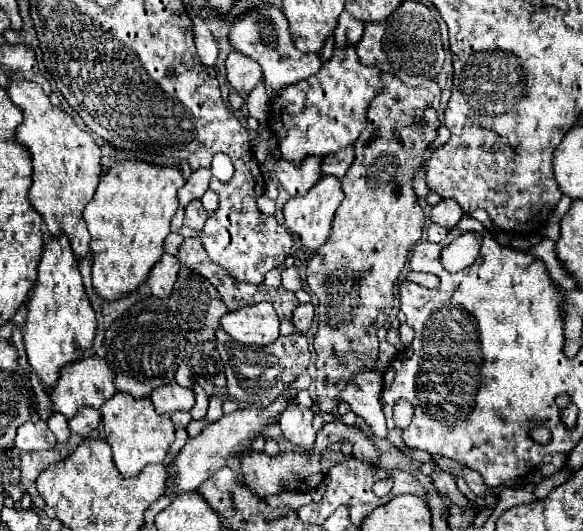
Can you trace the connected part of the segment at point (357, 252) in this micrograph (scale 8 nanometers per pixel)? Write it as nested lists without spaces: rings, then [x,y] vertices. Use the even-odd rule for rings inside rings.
[[[381,72],[381,94],[377,94],[369,106],[369,112],[367,112],[367,126],[365,130],[361,132],[359,140],[355,142],[355,160],[351,164],[351,168],[347,170],[345,178],[341,180],[343,184],[343,192],[345,192],[345,198],[335,214],[335,220],[333,220],[333,234],[329,236],[329,242],[325,242],[325,246],[321,246],[321,250],[317,250],[317,254],[311,258],[311,262],[307,264],[307,284],[309,288],[315,292],[317,300],[319,300],[319,306],[317,306],[317,320],[319,320],[319,328],[317,328],[317,334],[315,334],[315,340],[313,340],[313,346],[315,346],[315,352],[317,352],[317,376],[315,376],[315,390],[317,390],[317,404],[319,404],[319,410],[321,412],[333,412],[339,404],[339,398],[337,394],[341,392],[341,386],[345,386],[345,382],[357,372],[357,370],[373,370],[373,364],[377,360],[377,354],[379,354],[379,342],[377,342],[377,330],[385,324],[385,320],[389,318],[391,310],[393,310],[393,288],[397,284],[397,278],[407,262],[407,256],[413,248],[413,244],[417,244],[423,236],[423,226],[425,226],[425,210],[421,208],[419,204],[419,198],[417,194],[413,192],[413,178],[423,162],[423,154],[425,150],[429,148],[429,144],[437,138],[437,128],[439,128],[439,116],[437,116],[437,110],[439,110],[439,102],[441,102],[441,88],[437,84],[435,78],[429,78],[429,84],[427,86],[407,86],[403,84],[399,78],[393,78],[393,74],[389,72]]]

